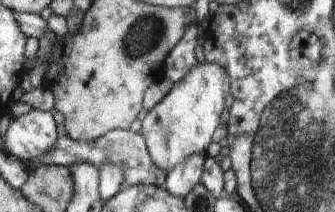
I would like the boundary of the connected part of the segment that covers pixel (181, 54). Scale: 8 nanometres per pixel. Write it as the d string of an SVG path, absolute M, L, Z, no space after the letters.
M197 22L187 26L182 38L166 55L163 67L164 78L173 83L182 80L184 75L197 63L194 50L200 39L197 36Z

